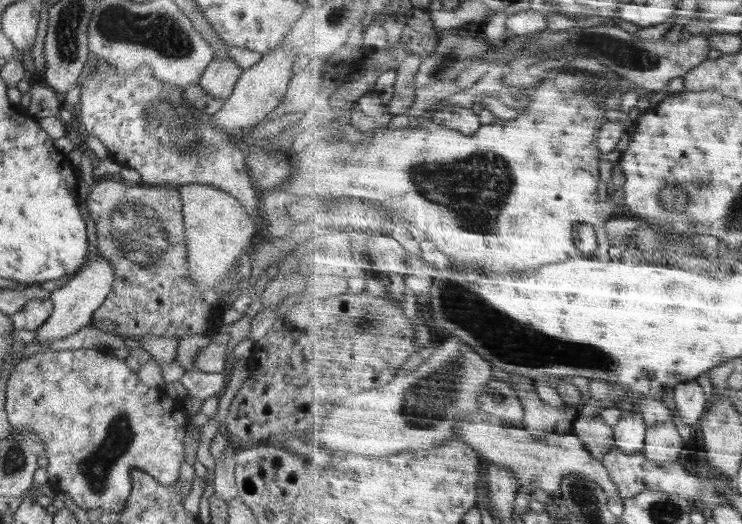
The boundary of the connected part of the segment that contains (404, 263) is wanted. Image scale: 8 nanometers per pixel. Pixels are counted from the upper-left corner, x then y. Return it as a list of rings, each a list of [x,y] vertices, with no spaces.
[[[374,236],[367,243],[374,278],[390,278],[394,272],[408,276],[408,250],[394,236]]]

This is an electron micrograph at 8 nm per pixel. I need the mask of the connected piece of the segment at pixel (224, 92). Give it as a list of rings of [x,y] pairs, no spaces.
[[[214,57],[202,72],[198,84],[202,90],[206,90],[206,94],[211,94],[218,100],[227,99],[241,72],[242,69],[232,58]]]

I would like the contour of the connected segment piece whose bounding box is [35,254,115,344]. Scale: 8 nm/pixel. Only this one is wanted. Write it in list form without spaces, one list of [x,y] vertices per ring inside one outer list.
[[[94,256],[93,260],[85,263],[77,271],[74,278],[61,288],[50,292],[50,300],[53,304],[52,314],[44,322],[38,333],[36,344],[49,344],[56,340],[66,338],[82,328],[89,326],[92,316],[104,302],[107,294],[112,290],[112,282],[115,280],[115,271],[112,264],[103,256]]]

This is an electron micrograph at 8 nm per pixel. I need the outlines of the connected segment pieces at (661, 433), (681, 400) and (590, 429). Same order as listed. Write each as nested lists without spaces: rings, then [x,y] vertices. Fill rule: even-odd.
[[[672,420],[659,422],[654,427],[648,427],[646,432],[646,446],[643,452],[652,461],[660,465],[670,465],[680,458],[680,452],[684,452],[682,434]]]
[[[697,380],[684,382],[675,389],[675,402],[683,421],[688,426],[700,423],[706,414],[706,394]]]
[[[601,415],[593,417],[590,421],[577,419],[574,421],[574,430],[586,441],[586,447],[594,453],[594,457],[604,460],[616,444],[615,426],[606,424]]]

